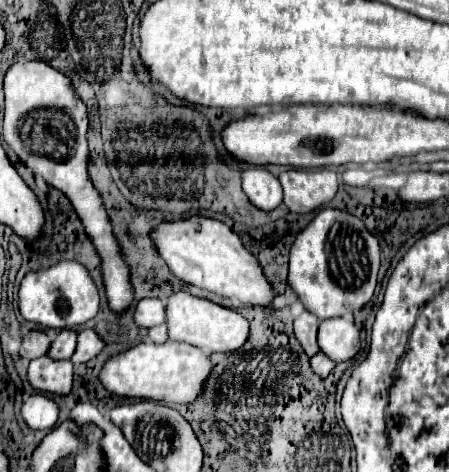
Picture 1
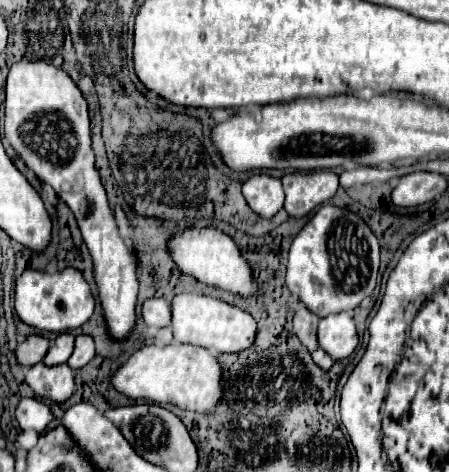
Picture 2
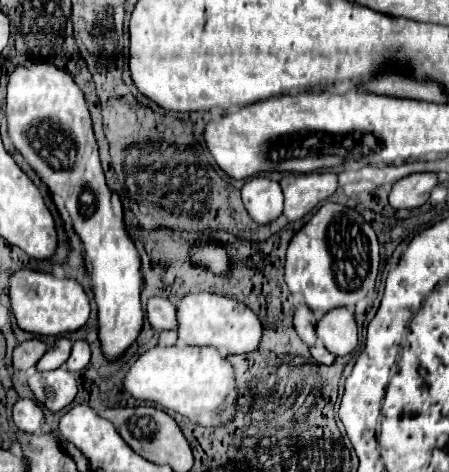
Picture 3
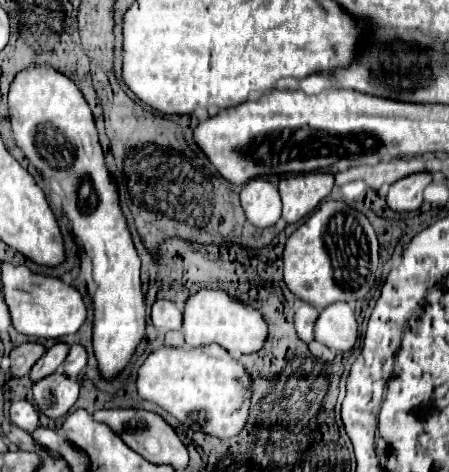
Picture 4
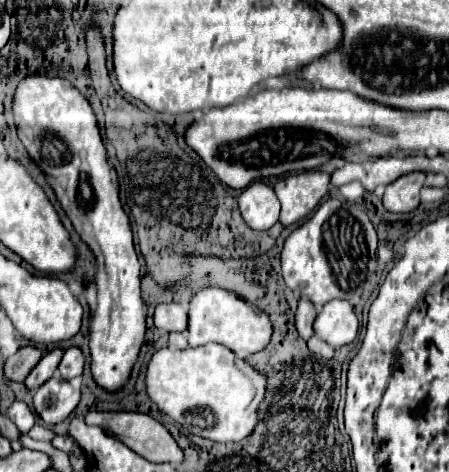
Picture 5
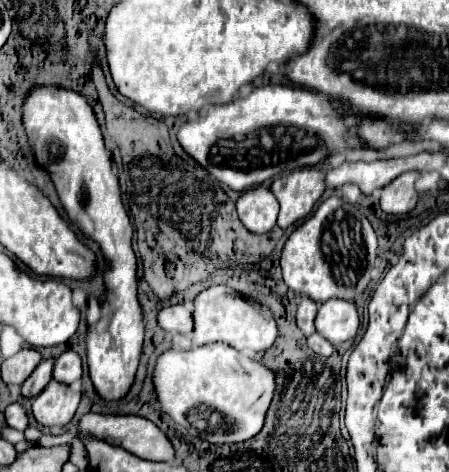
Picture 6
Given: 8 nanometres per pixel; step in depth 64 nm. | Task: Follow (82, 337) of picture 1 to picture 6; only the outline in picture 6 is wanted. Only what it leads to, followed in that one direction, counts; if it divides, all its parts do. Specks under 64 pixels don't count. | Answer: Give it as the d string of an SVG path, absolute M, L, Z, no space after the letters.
M74 350L62 352L54 362L54 378L64 382L64 384L72 384L80 376L82 376L82 360L80 360L80 356Z

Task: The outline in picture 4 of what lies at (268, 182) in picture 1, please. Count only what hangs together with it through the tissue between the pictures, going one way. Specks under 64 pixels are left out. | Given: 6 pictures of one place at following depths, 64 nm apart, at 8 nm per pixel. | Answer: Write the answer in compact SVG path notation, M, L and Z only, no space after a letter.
M254 178L244 184L240 192L240 202L246 212L246 218L258 228L272 226L282 214L280 192L272 182L264 178Z

